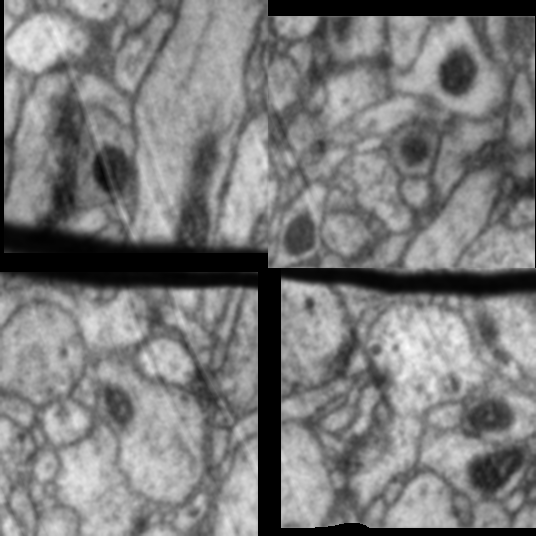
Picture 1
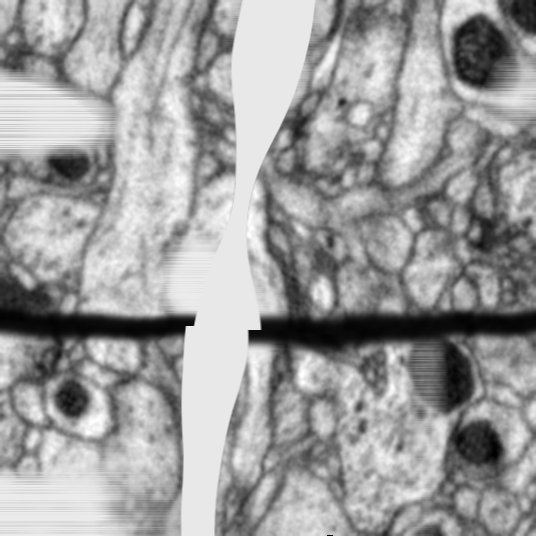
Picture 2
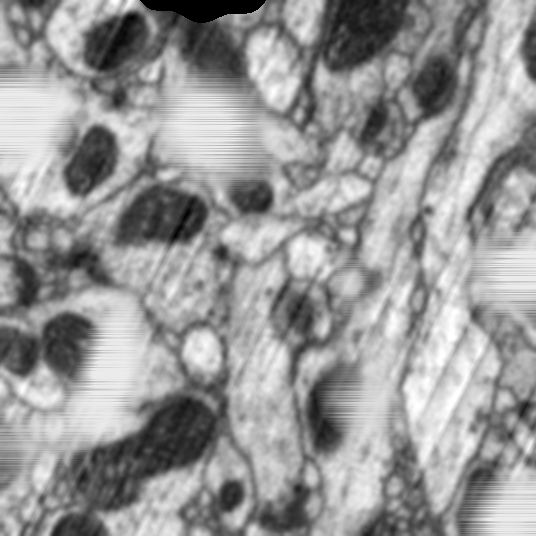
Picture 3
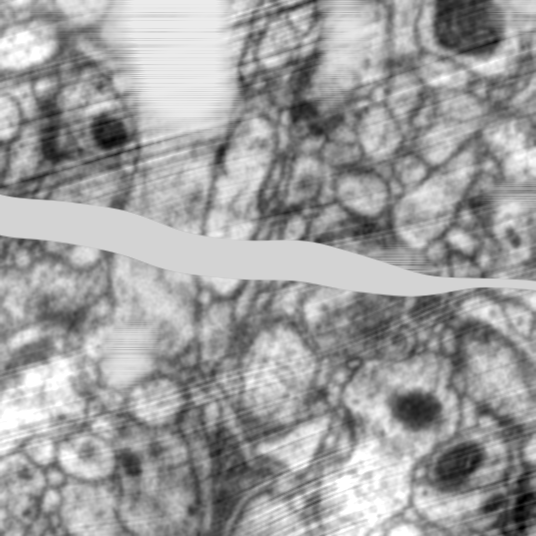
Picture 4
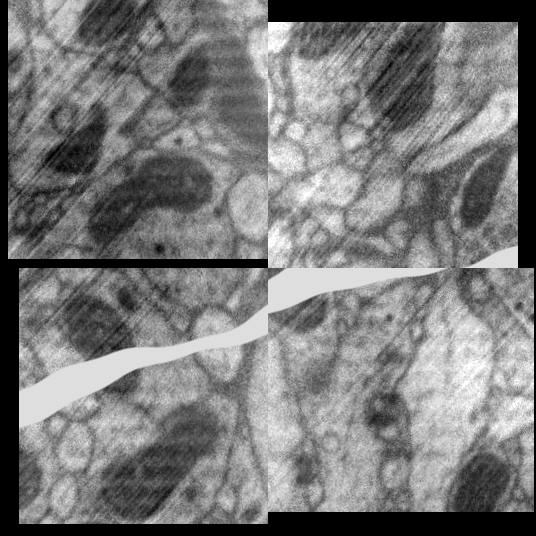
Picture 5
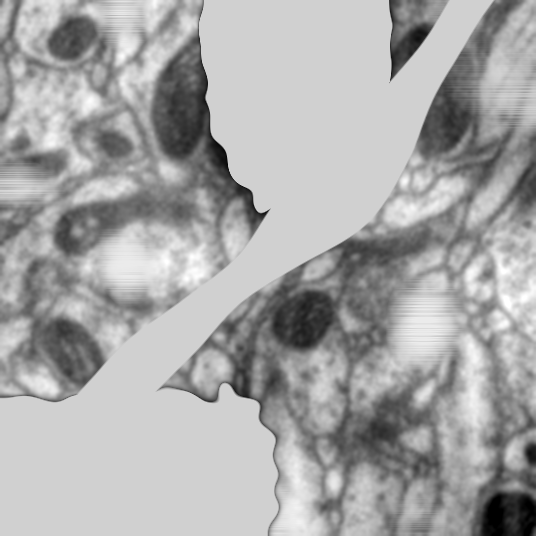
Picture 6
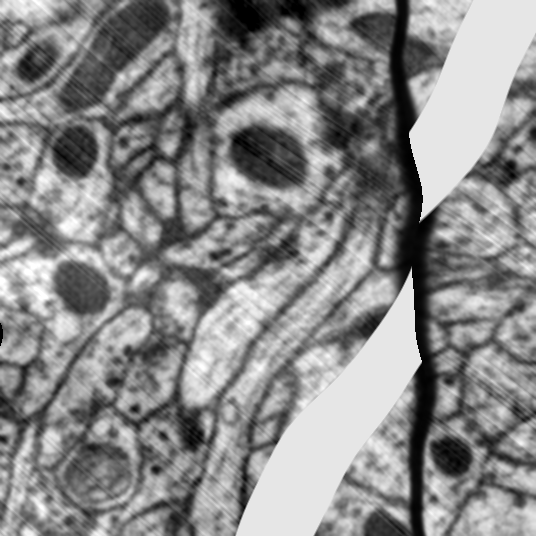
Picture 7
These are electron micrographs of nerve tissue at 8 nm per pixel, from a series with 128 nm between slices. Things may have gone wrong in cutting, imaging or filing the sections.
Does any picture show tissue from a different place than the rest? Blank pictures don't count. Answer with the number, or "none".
7

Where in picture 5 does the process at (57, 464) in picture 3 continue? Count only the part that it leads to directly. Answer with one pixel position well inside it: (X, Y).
(64, 498)

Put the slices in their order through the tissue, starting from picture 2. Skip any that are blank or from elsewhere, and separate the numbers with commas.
2, 4, 1, 6, 5, 3

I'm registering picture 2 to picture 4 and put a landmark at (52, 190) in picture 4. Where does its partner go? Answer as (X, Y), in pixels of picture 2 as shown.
(16, 226)

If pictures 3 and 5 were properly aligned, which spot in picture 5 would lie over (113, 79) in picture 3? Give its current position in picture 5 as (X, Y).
(116, 51)

